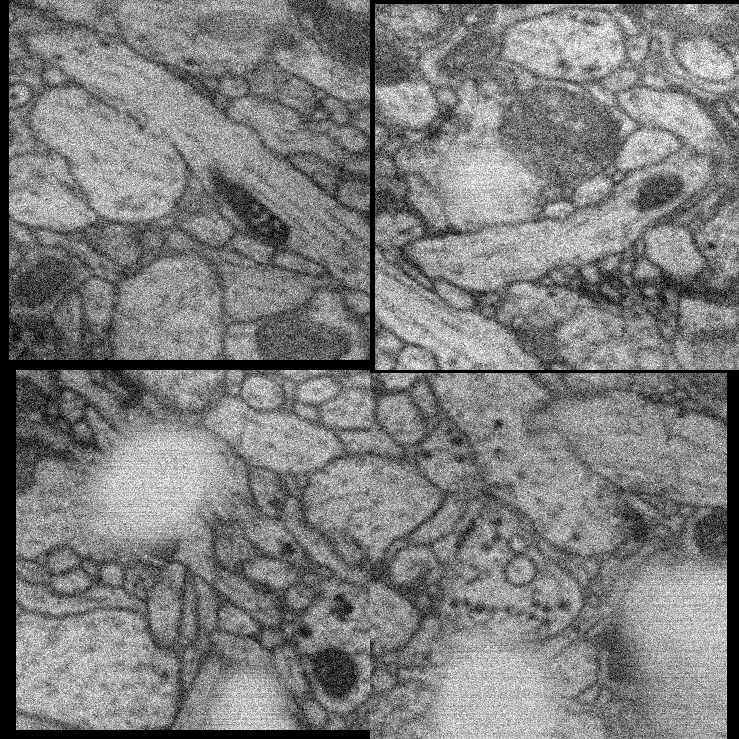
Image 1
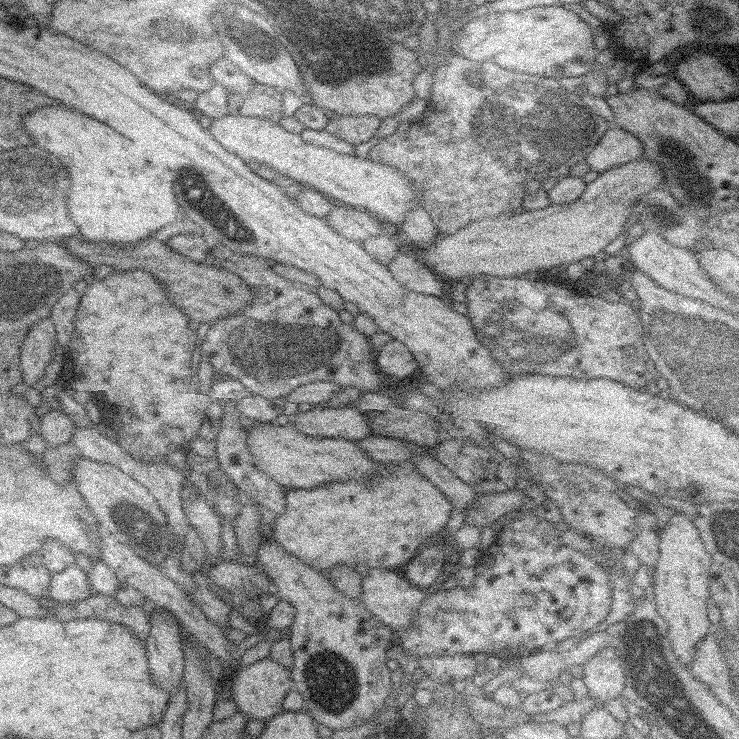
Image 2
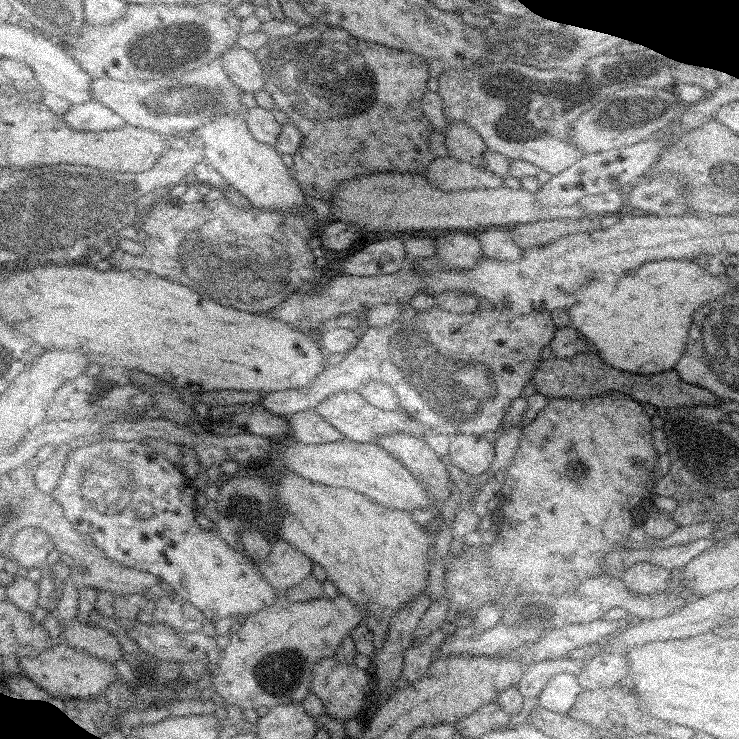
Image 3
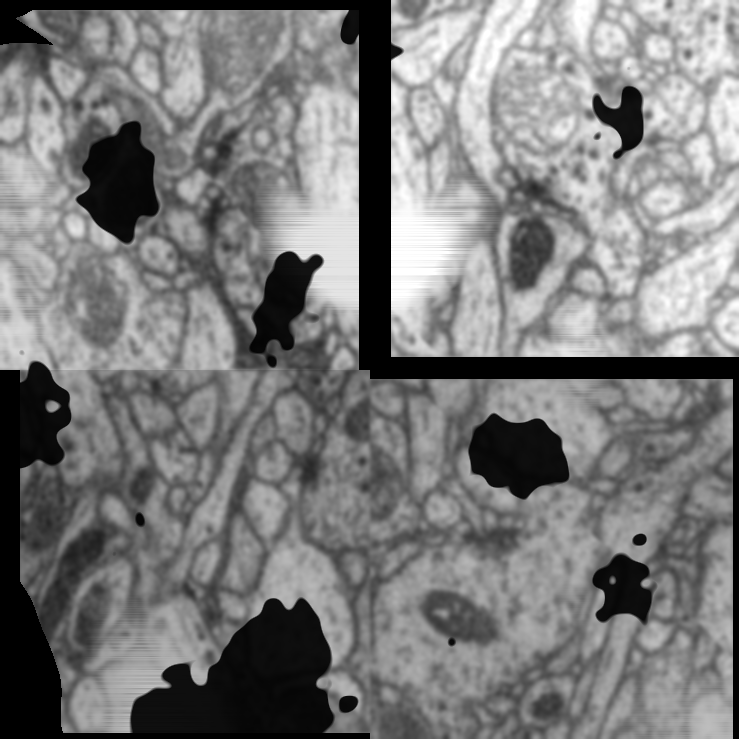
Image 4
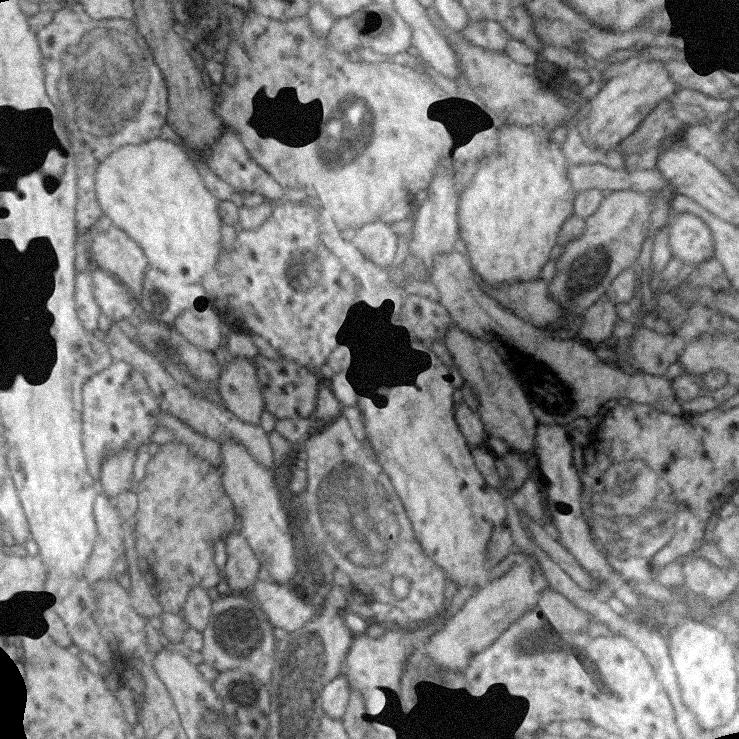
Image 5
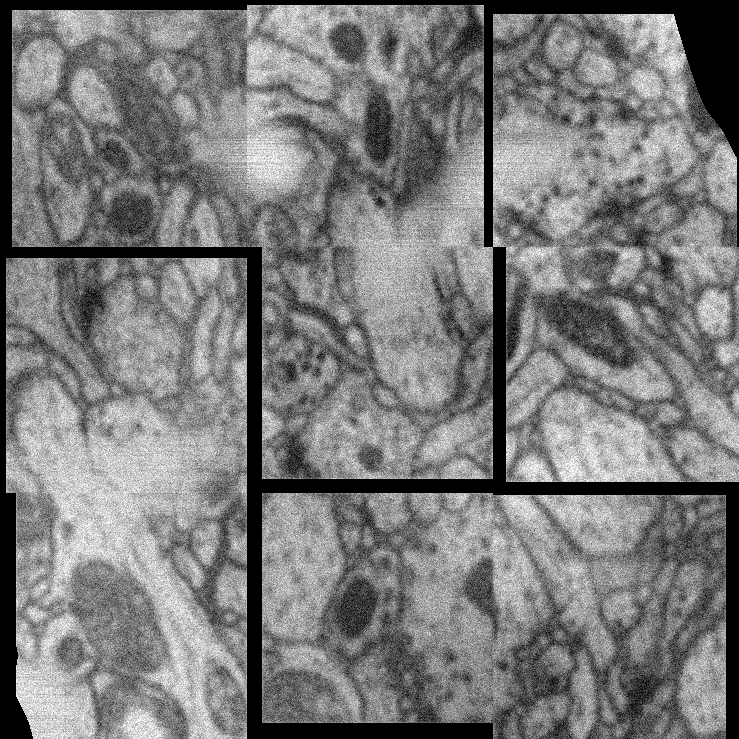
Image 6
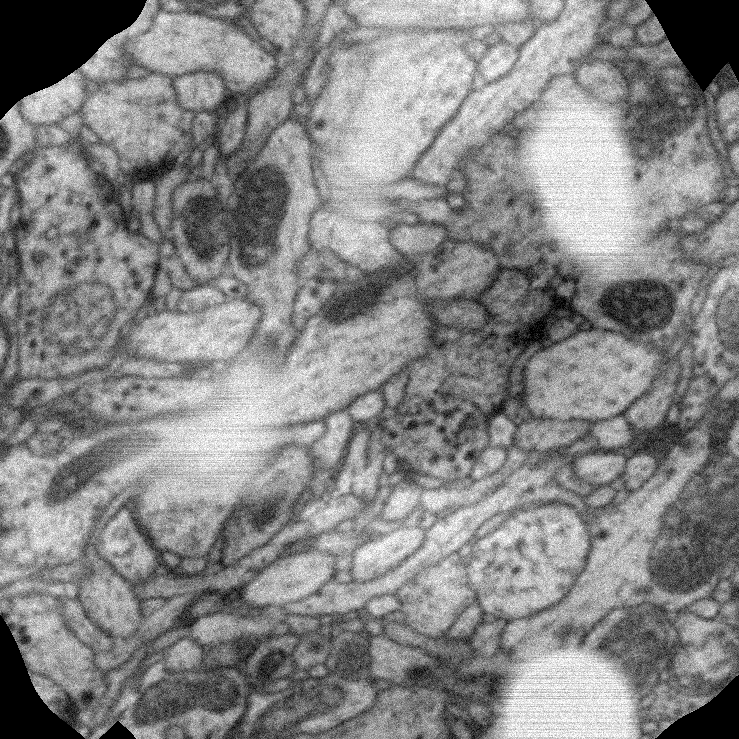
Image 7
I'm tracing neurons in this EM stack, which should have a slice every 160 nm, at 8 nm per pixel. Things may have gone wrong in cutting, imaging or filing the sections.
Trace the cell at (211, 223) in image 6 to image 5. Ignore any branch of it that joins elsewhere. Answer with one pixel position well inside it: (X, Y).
(252, 489)

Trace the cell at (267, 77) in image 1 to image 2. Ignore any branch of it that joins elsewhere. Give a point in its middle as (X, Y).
(264, 101)

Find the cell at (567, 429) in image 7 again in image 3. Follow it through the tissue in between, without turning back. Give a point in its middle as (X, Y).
(461, 250)

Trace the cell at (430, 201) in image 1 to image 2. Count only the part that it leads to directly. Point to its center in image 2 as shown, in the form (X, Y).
(418, 228)

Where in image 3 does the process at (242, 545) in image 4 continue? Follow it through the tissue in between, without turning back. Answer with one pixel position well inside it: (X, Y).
(529, 235)

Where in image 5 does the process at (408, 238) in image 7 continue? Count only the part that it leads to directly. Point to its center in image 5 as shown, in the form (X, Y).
(564, 380)

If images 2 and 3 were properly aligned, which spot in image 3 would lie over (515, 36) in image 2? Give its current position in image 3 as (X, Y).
(370, 1)

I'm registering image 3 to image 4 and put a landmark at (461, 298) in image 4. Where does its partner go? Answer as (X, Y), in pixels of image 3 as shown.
(308, 443)

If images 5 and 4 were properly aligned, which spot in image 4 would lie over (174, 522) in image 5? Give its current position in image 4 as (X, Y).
(126, 337)

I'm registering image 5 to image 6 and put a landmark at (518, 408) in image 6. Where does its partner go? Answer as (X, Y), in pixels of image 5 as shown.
(468, 273)

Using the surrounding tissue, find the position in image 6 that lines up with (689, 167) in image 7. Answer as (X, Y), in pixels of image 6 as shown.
(464, 706)

